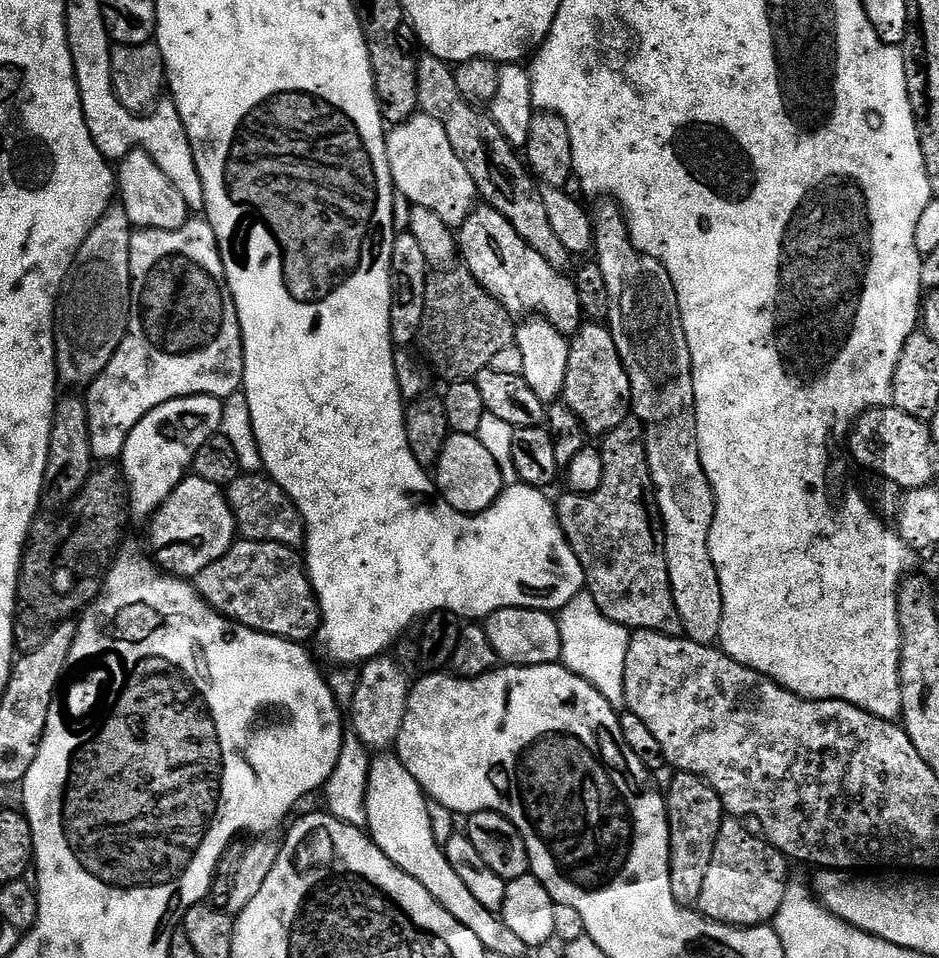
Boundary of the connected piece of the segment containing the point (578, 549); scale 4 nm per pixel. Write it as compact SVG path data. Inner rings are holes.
M635 418L622 422L602 440L604 454L604 477L602 486L588 496L567 494L558 500L560 526L568 538L568 544L584 567L586 588L594 602L604 612L604 617L613 624L620 624L629 630L660 632L664 636L679 637L684 622L674 602L672 583L668 573L668 558L664 550L636 550L636 546L664 546L665 531L660 518L650 518L654 508L660 508L656 501L656 487L648 465L648 445L644 423Z

